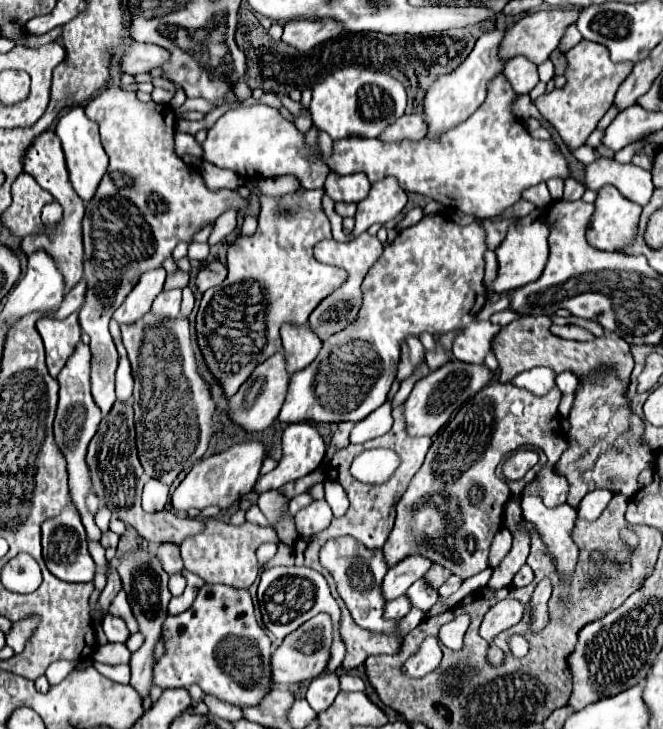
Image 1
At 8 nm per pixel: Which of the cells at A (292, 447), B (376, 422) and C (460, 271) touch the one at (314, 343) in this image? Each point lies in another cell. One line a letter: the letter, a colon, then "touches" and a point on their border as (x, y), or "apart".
A: apart
B: apart
C: touches (311, 362)

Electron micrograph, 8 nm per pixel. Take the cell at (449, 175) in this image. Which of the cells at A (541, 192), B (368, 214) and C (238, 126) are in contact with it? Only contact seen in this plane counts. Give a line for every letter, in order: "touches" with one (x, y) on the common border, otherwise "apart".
A: touches (530, 187)
B: touches (393, 177)
C: touches (324, 162)

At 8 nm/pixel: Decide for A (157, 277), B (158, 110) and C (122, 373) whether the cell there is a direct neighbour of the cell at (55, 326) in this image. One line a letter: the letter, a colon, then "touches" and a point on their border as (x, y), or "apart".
A: apart
B: touches (79, 322)
C: apart

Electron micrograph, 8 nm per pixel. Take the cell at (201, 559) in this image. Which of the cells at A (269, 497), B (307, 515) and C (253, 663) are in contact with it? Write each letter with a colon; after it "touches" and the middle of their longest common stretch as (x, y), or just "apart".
A: touches (277, 520)
B: touches (295, 526)
C: touches (226, 585)

